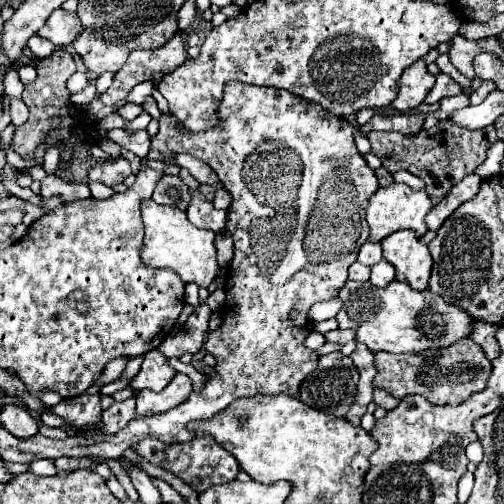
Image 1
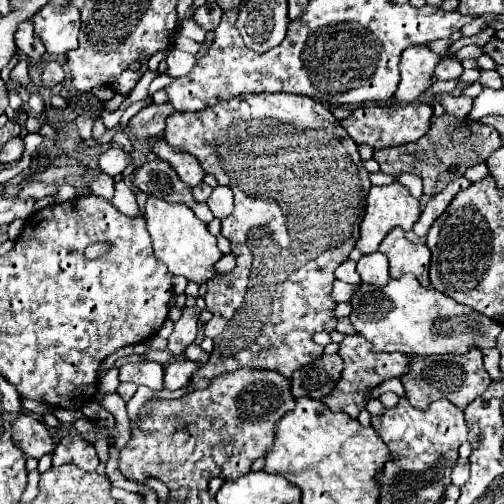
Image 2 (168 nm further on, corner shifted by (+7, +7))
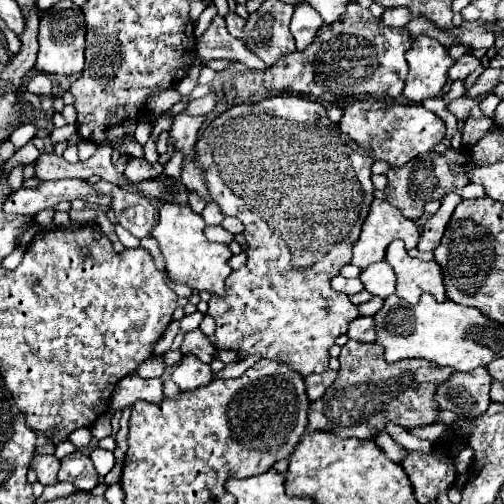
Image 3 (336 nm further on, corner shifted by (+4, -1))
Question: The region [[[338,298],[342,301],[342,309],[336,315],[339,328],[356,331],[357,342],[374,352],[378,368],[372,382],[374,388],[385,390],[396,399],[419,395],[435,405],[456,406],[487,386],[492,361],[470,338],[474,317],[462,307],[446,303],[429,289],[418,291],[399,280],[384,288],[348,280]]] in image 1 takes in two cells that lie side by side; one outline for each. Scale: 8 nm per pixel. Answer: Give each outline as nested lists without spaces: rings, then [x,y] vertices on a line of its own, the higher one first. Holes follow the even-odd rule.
[[[348,280],[338,298],[342,301],[342,309],[336,315],[339,328],[356,331],[357,342],[364,343],[372,352],[419,354],[427,350],[448,350],[449,346],[470,338],[474,330],[474,317],[462,307],[446,303],[429,289],[418,291],[399,280],[391,281],[384,288]]]
[[[471,338],[449,346],[448,350],[427,350],[419,354],[374,352],[377,375],[373,387],[385,390],[396,399],[410,395],[423,396],[435,405],[459,405],[470,395],[484,390],[492,370],[492,361],[483,354],[481,346]]]

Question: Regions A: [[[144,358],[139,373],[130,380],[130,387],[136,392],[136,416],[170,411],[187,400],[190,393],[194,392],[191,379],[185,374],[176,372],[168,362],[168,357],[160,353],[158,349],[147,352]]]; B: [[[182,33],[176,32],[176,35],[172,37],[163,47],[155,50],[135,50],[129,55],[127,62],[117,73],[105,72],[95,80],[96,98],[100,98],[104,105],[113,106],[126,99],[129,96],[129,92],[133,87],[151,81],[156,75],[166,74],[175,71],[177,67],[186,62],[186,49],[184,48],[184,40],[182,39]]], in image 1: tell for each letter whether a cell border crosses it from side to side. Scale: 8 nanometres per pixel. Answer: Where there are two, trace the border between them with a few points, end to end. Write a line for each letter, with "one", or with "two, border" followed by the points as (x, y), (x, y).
A: two, border (176, 372), (160, 391), (143, 388), (136, 392)
B: two, border (114, 74), (112, 81), (100, 95), (100, 98)

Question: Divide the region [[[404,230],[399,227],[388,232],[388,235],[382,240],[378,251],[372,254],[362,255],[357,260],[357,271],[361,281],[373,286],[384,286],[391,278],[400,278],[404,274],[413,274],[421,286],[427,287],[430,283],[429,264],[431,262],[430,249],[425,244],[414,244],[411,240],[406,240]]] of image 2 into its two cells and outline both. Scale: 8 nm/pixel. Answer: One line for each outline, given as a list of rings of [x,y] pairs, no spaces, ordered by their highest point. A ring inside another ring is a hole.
[[[395,227],[382,240],[378,251],[388,257],[391,278],[396,279],[404,274],[413,274],[421,286],[427,287],[431,284],[429,279],[430,249],[426,247],[426,243],[414,244],[413,241],[406,239],[404,230]]]
[[[380,251],[362,255],[357,260],[357,271],[361,281],[373,286],[384,286],[391,280],[388,257]]]

